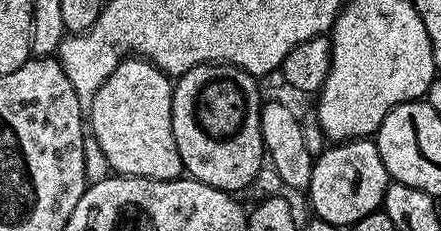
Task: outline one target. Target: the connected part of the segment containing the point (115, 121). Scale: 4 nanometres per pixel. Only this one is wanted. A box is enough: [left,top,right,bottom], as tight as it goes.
[89,58,182,180]

